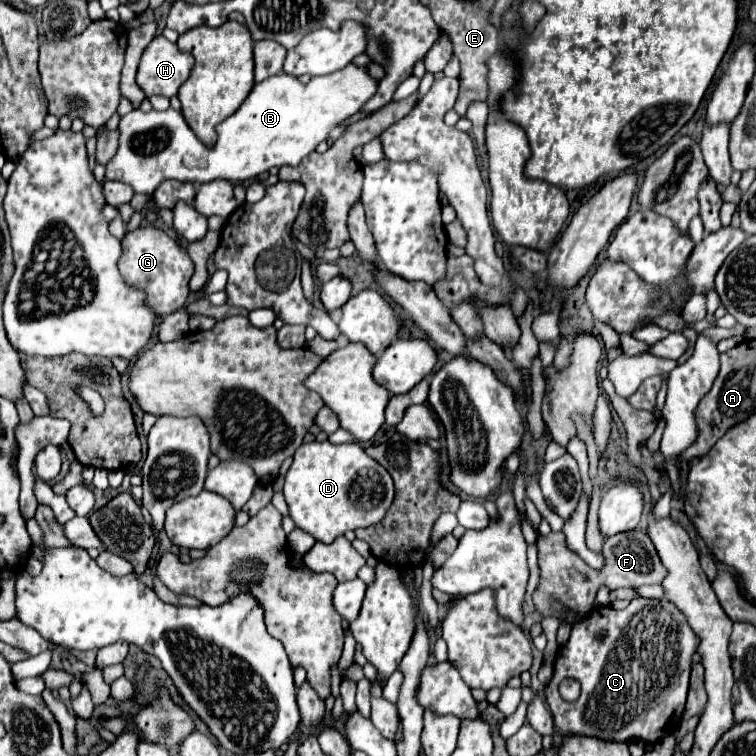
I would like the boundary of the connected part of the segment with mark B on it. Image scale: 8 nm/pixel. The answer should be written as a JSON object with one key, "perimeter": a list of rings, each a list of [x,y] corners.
{"perimeter":[[[348,64],[346,68],[326,74],[326,76],[316,76],[308,84],[302,84],[298,78],[276,74],[264,82],[258,82],[248,98],[240,104],[240,108],[222,120],[216,126],[218,140],[212,146],[202,144],[198,136],[192,132],[192,128],[186,124],[184,116],[180,110],[174,110],[172,106],[164,112],[150,110],[132,110],[120,120],[122,126],[122,144],[118,146],[116,156],[108,162],[106,166],[106,180],[116,180],[130,184],[136,194],[146,194],[152,196],[154,190],[164,182],[164,180],[178,180],[178,182],[212,182],[216,178],[230,180],[230,182],[244,182],[258,178],[258,174],[268,172],[270,168],[280,168],[280,166],[296,166],[304,156],[314,152],[314,148],[328,138],[330,130],[336,128],[342,120],[350,118],[352,114],[358,112],[362,104],[366,104],[372,98],[372,92],[376,92],[376,80],[368,76],[366,68],[358,68],[354,64]]]}

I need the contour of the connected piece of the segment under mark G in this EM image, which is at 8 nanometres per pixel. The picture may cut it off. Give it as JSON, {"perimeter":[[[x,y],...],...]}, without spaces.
{"perimeter":[[[140,226],[126,232],[122,238],[122,256],[118,260],[118,270],[128,286],[146,292],[146,304],[158,314],[168,316],[180,310],[188,298],[188,282],[194,274],[194,262],[184,248],[176,244],[164,230],[156,226]]]}

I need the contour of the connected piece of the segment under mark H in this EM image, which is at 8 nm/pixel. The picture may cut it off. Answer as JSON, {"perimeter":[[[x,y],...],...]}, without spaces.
{"perimeter":[[[156,36],[142,56],[136,80],[146,96],[162,94],[166,98],[172,98],[186,82],[192,66],[192,54],[180,52],[178,46],[170,40],[166,40],[164,36]]]}

